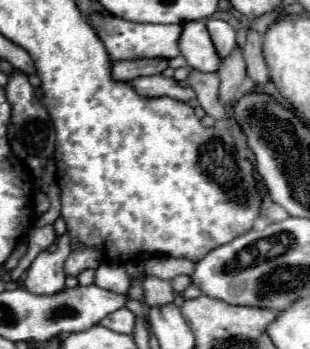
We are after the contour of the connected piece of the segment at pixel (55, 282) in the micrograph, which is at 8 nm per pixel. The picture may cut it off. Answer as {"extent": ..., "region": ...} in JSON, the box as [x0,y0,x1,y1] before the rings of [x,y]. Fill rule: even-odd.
{"extent":[25,234,71,294],"region":[[[63,234],[57,240],[57,250],[47,252],[43,250],[33,264],[27,270],[25,278],[25,288],[33,294],[57,294],[65,290],[65,272],[63,272],[63,262],[71,254],[69,246],[69,236]]]}

